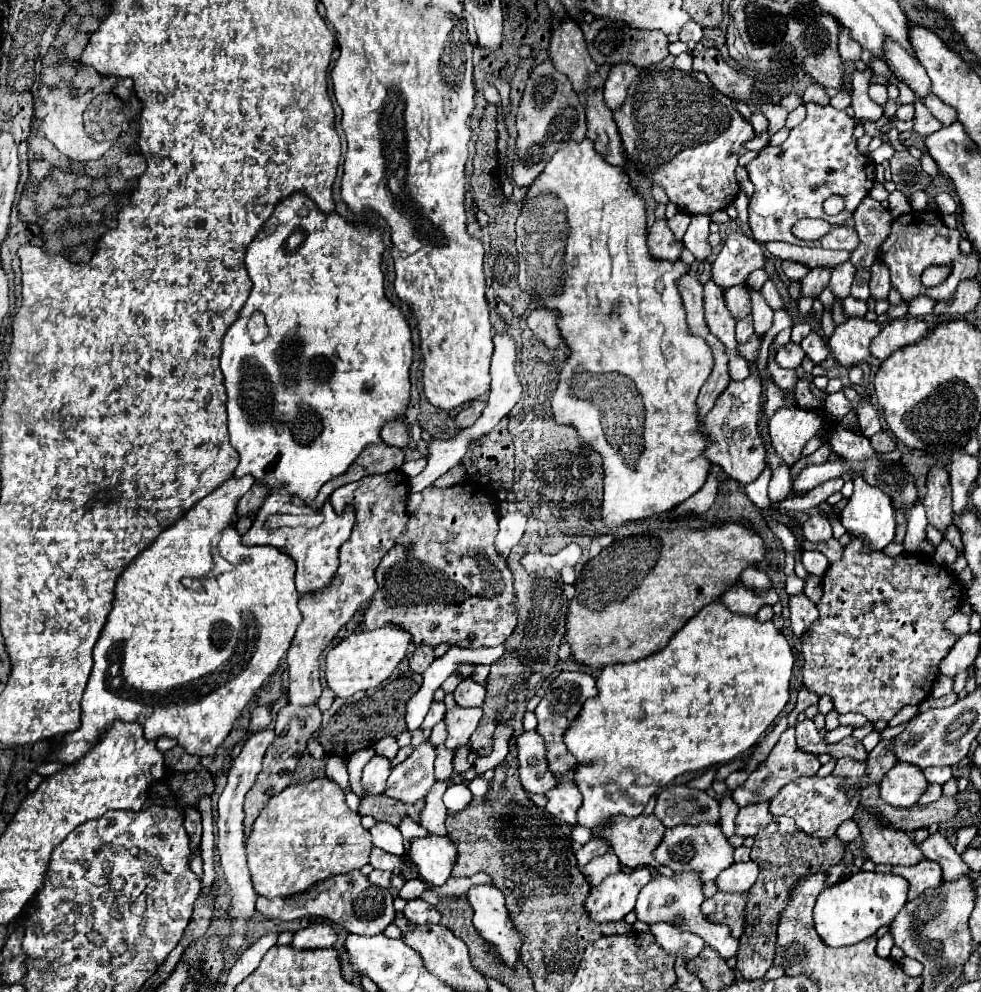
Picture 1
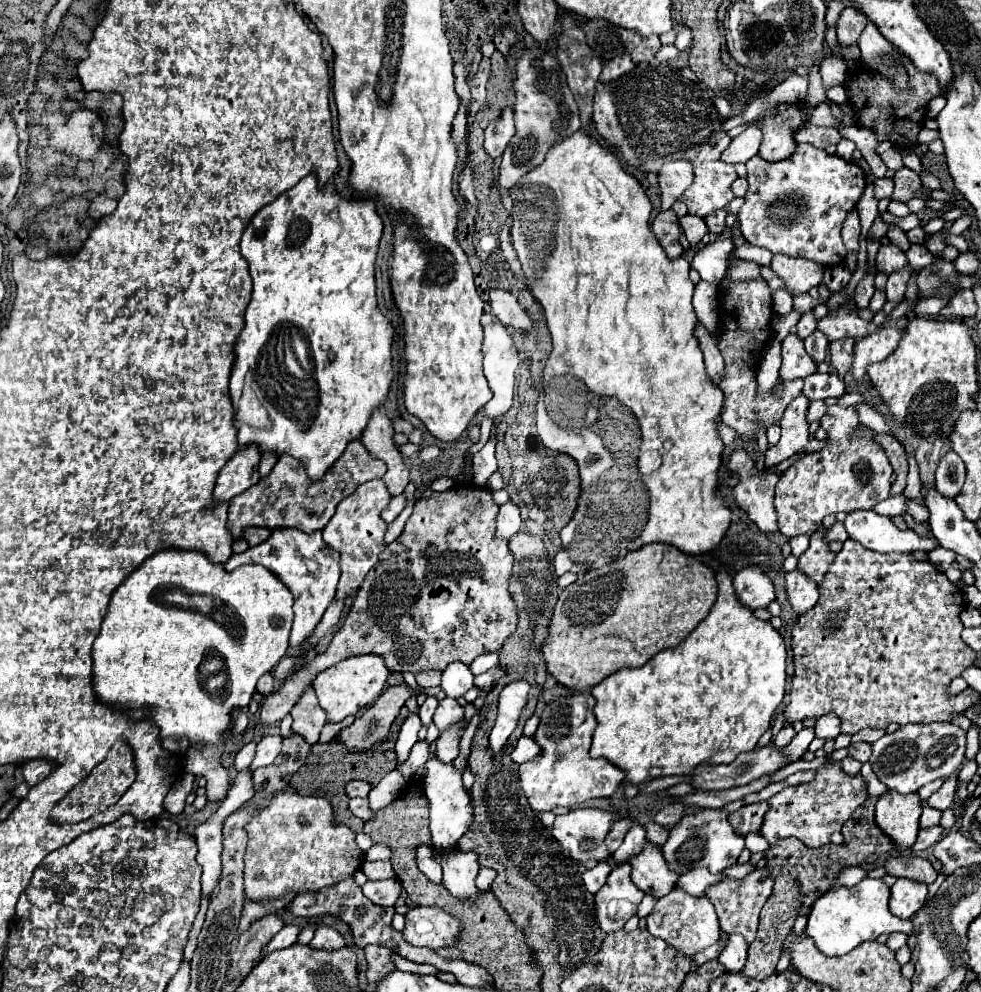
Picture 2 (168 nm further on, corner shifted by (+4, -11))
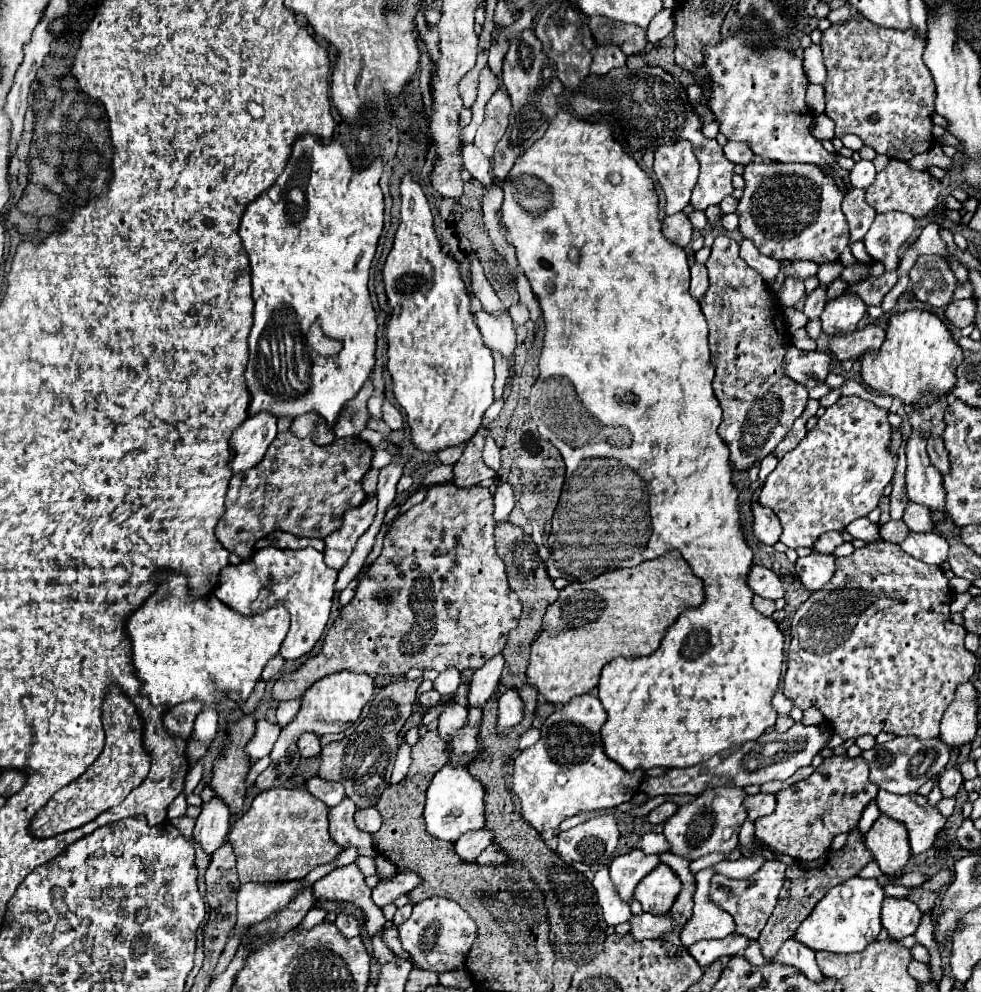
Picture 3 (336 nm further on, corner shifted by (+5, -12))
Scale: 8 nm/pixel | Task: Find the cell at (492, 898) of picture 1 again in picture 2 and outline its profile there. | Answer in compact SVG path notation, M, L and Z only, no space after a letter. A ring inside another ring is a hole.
M453 849L443 857L441 867L443 867L443 885L451 891L453 897L459 899L477 897L479 889L475 887L475 877L479 871L479 863L475 851Z

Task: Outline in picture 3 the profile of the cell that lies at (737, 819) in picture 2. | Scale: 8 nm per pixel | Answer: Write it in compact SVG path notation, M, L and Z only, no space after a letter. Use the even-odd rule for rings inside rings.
M756 794L756 796L746 796L744 806L748 812L748 820L754 822L756 818L772 814L776 808L776 800L774 794Z

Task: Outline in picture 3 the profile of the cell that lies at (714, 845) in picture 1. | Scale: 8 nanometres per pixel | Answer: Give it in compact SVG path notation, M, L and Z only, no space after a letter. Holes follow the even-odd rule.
M706 788L694 802L680 806L678 812L664 824L664 836L670 844L670 852L692 862L712 852L722 852L728 856L736 850L738 830L746 820L746 810L742 806L744 796L746 792L742 788Z

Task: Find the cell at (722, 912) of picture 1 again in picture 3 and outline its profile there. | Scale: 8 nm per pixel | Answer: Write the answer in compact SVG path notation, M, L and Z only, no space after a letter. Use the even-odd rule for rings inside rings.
M766 860L766 864L758 872L754 872L754 876L748 876L742 880L730 880L720 874L712 876L710 900L718 908L732 914L732 918L736 922L736 934L742 934L748 940L758 940L766 920L770 918L770 914L774 910L774 904L778 900L778 892L784 884L784 870L786 870L786 864L782 864L778 860Z

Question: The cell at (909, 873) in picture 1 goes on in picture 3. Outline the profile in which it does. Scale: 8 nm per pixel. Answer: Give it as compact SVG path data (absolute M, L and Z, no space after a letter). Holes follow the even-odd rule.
M884 898L882 904L882 926L888 930L892 940L900 940L916 932L922 912L918 906L906 898Z

